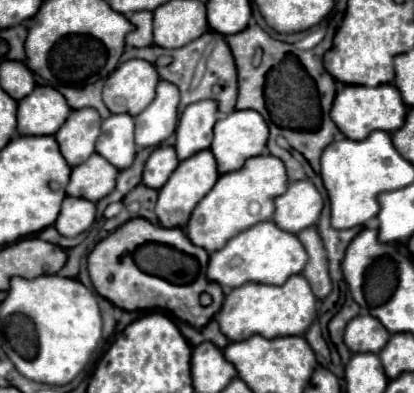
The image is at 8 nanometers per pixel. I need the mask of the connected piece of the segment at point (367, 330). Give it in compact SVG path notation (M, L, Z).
M358 315L348 323L344 343L352 353L380 353L388 337L390 333L386 331L386 327L382 327L382 323L378 323L378 319L374 319L372 315Z

